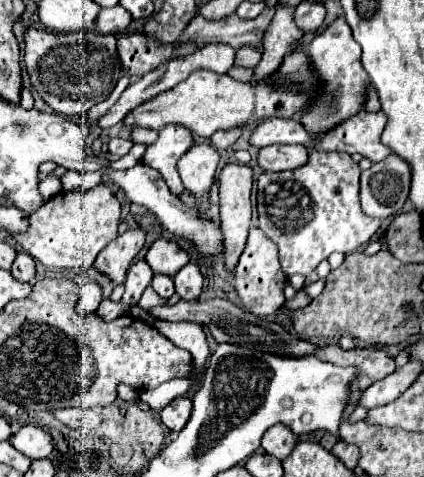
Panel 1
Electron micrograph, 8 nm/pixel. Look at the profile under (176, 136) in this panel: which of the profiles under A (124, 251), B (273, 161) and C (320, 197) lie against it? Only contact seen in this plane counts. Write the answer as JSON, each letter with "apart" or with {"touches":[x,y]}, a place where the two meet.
{"A":"apart","B":"apart","C":"apart"}

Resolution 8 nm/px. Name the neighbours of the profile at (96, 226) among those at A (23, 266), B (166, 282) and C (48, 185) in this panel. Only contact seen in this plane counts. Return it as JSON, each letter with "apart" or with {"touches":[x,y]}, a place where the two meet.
{"A":{"touches":[29,254]},"B":"apart","C":{"touches":[54,195]}}

